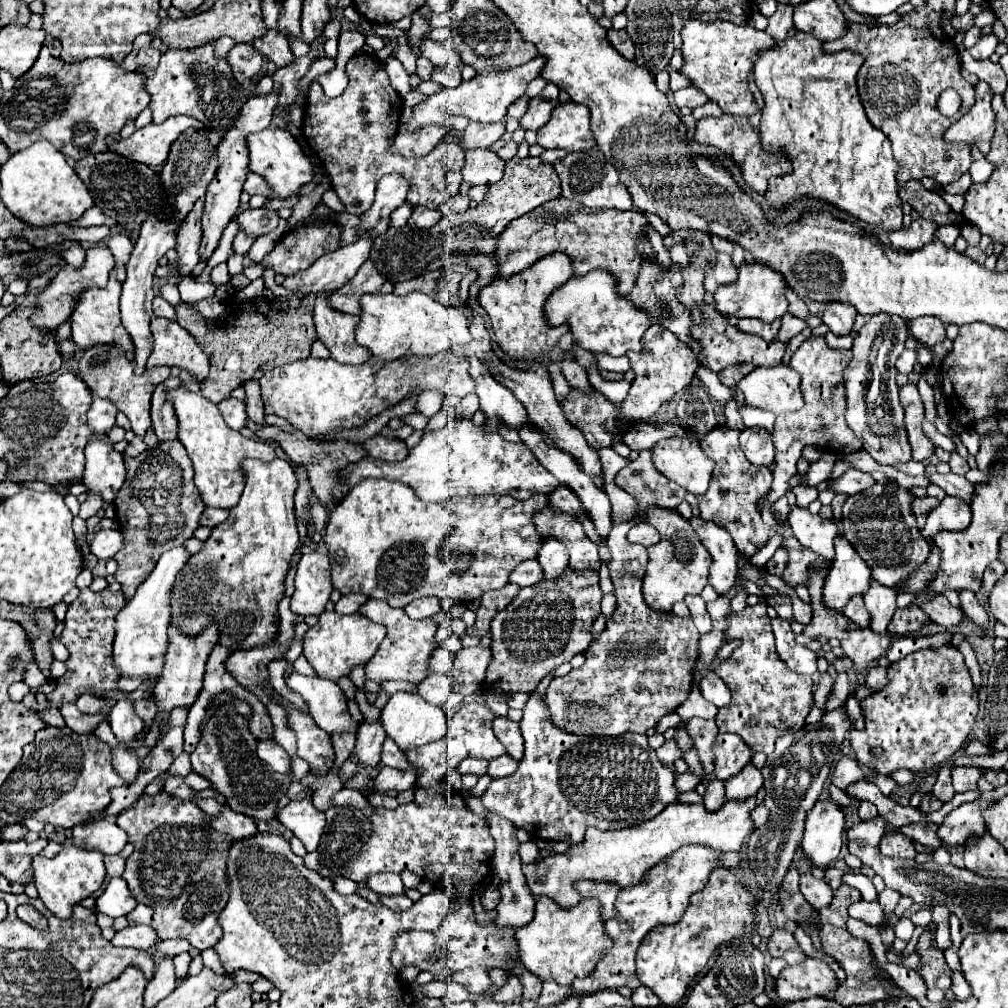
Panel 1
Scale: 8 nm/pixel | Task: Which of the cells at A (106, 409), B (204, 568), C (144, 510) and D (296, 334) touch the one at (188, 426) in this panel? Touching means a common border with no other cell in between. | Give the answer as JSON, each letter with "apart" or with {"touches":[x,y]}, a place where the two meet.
{"A":"apart","B":{"touches":[245,475]},"C":{"touches":[193,471]},"D":{"touches":[207,398]}}

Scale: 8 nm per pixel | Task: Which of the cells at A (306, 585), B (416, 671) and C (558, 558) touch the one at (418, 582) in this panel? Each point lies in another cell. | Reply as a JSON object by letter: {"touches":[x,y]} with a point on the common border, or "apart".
{"A":{"touches":[329,571]},"B":{"touches":[386,603]},"C":{"touches":[539,549]}}

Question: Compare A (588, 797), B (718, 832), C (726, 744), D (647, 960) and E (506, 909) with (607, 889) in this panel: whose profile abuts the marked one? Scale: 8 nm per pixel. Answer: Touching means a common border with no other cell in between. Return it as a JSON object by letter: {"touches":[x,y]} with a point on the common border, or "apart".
{"A":"apart","B":{"touches":[612,883]},"C":"apart","D":"apart","E":"apart"}

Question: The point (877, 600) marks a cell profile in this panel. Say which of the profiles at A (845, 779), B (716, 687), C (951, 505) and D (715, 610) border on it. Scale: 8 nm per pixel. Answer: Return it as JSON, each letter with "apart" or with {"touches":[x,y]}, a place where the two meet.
{"A":"apart","B":"apart","C":"apart","D":"apart"}

